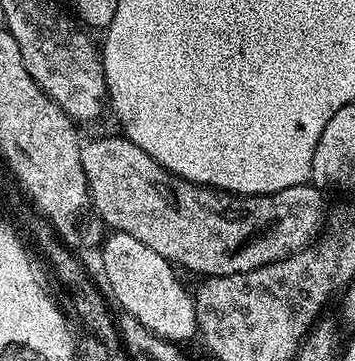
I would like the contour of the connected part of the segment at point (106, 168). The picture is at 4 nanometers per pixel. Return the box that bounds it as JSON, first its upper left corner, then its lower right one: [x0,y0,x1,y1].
[81,135,328,279]

